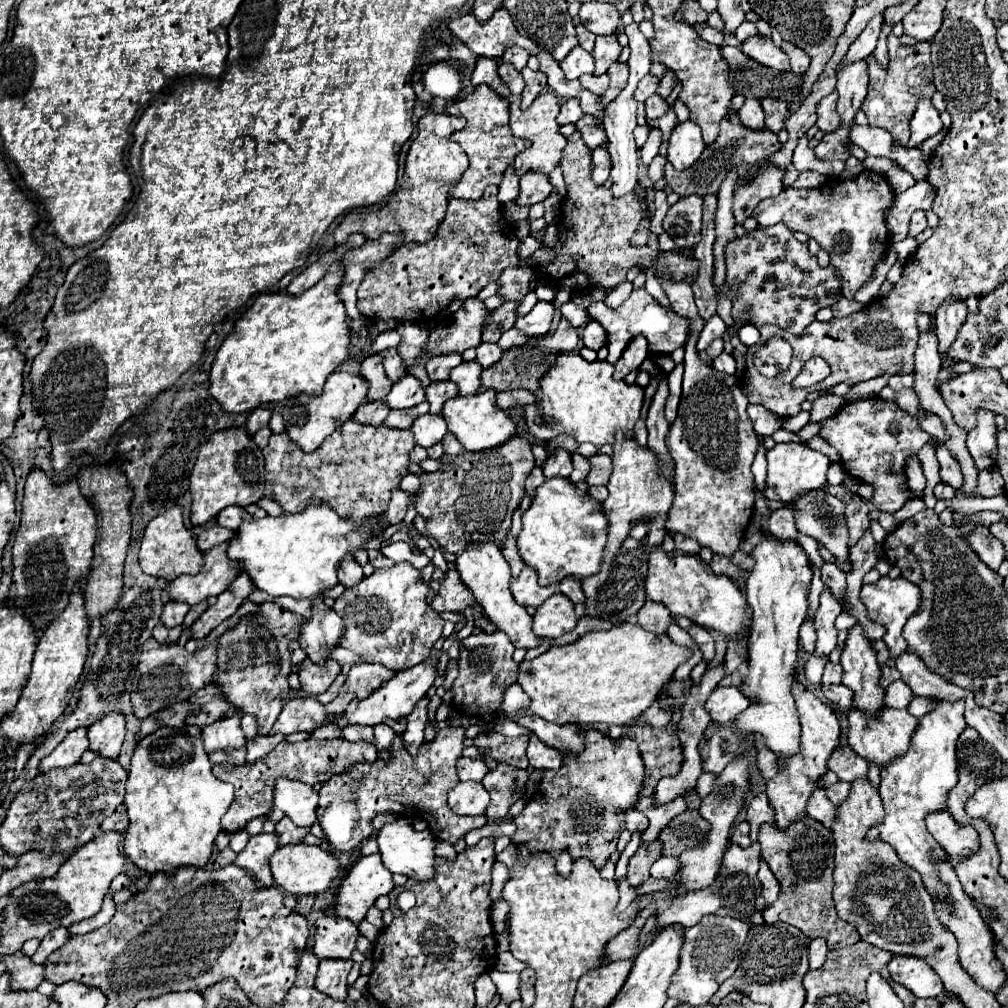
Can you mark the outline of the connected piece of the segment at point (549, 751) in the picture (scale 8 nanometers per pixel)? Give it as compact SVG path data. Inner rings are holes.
M536 735L530 737L526 757L530 761L530 767L534 767L534 769L556 771L562 767L562 755L558 751L554 751L552 747L546 747L544 743L540 743L540 739L536 739Z

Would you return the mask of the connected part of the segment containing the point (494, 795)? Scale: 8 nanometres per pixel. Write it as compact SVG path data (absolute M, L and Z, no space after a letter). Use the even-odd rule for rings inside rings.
M498 763L498 767L482 779L484 789L490 793L490 805L486 817L504 819L512 803L522 799L526 781L528 781L528 771L516 769L508 763Z

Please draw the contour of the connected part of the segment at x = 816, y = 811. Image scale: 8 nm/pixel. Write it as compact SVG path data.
M824 787L816 789L808 799L808 815L820 821L824 827L832 829L832 823L836 819L836 805L832 805L832 801L826 797Z

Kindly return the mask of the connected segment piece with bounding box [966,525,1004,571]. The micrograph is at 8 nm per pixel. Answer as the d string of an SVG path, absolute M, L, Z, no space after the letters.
M976 525L976 531L968 535L968 547L992 569L996 571L1000 567L1000 563L1004 561L1004 547L998 539L992 537L992 533L982 527L982 525Z

